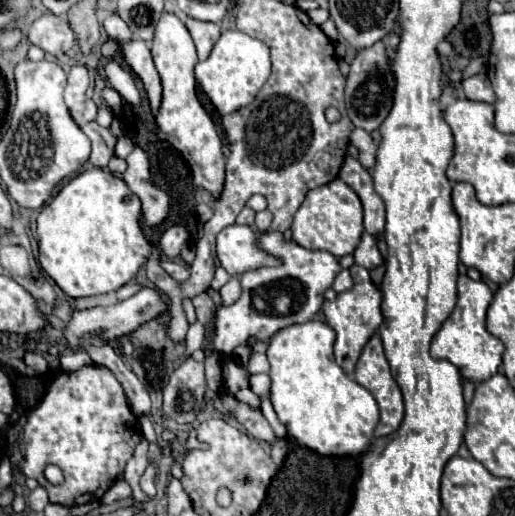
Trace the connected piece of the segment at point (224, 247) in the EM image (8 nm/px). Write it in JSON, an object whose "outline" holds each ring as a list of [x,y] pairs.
{"outline":[[[231,224],[217,234],[217,256],[229,274],[243,274],[259,266],[277,266],[279,260],[255,246],[257,230]]]}

